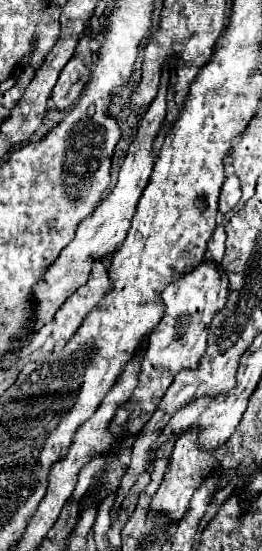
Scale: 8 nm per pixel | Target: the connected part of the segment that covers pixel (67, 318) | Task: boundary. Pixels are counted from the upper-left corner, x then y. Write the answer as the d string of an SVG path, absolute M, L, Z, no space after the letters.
M101 261L93 263L87 285L77 289L55 314L52 337L69 341L87 317L87 313L97 307L97 303L101 301L101 297L105 297L105 293L109 293L109 289L111 285L105 265Z

